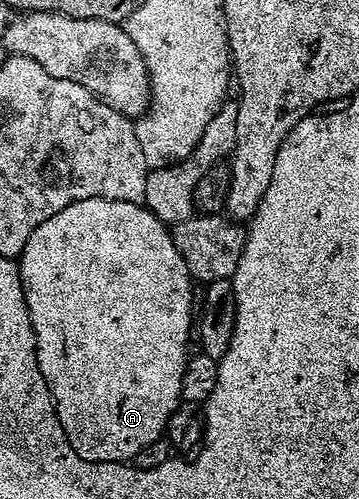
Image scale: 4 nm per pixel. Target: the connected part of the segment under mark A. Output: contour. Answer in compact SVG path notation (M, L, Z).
M105 198L78 200L74 204L62 208L62 212L54 212L54 216L50 216L50 220L42 220L42 224L38 224L38 228L34 228L34 232L30 232L30 236L26 240L26 248L19 256L18 265L20 268L22 288L24 289L26 308L30 312L30 320L32 321L34 336L36 337L36 359L38 360L38 368L46 380L48 391L52 397L52 403L56 406L56 415L60 421L60 427L62 428L62 432L66 432L66 440L70 444L70 448L74 448L74 452L78 452L78 456L82 456L82 460L90 460L91 462L131 463L134 455L142 452L142 448L146 448L146 444L154 444L165 437L170 416L180 407L182 401L180 397L180 393L182 392L182 372L186 368L190 357L188 337L190 337L191 334L193 337L194 334L194 302L192 306L192 286L194 287L194 279L190 271L186 268L186 260L182 260L178 248L174 248L171 229L169 229L166 223L158 216L154 216L147 206L139 202L119 202L118 200L106 200Z

